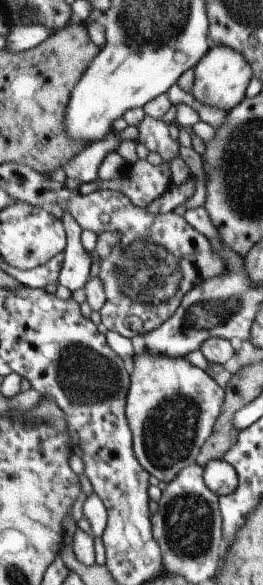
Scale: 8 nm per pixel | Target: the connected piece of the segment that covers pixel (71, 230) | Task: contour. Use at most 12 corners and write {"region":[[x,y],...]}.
{"region":[[63,212],[57,283],[72,293],[88,281],[90,254],[81,229]]}

